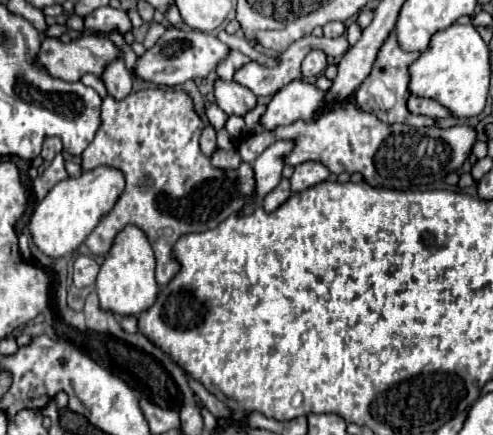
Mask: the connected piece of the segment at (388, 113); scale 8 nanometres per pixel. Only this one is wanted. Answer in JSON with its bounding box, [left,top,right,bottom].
[355,30,435,128]

